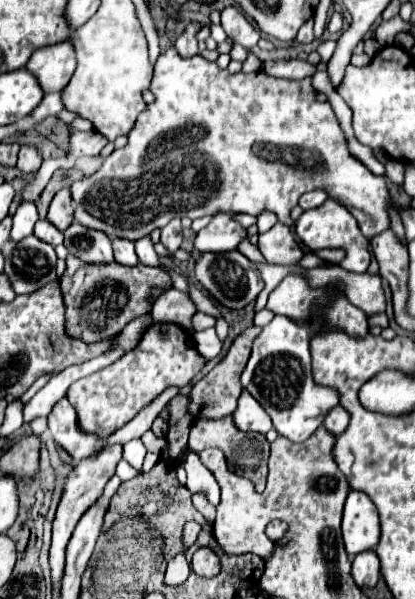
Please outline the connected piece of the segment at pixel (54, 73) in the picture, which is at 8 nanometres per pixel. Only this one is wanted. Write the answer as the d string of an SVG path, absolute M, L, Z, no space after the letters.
M68 41L40 47L28 61L26 69L36 77L44 93L60 91L68 85L74 73L76 57L74 47Z

